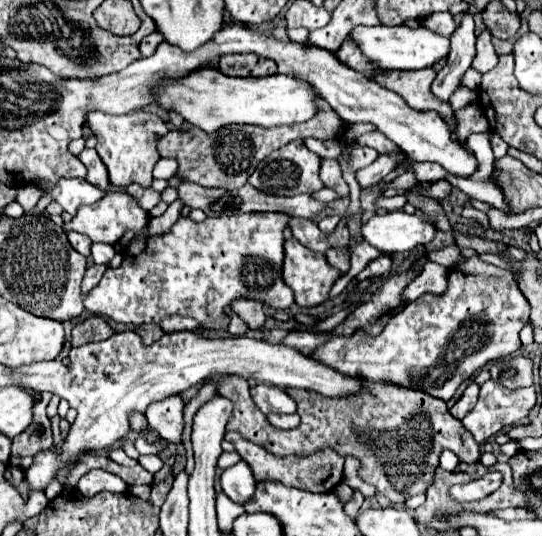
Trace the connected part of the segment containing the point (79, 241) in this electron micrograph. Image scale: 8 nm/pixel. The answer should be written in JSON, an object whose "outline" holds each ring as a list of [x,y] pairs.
{"outline":[[[66,231],[66,235],[68,235],[70,245],[72,245],[78,253],[82,253],[84,257],[90,255],[90,245],[92,245],[92,241],[90,241],[86,235],[80,235],[80,233],[76,233],[76,231]]]}

